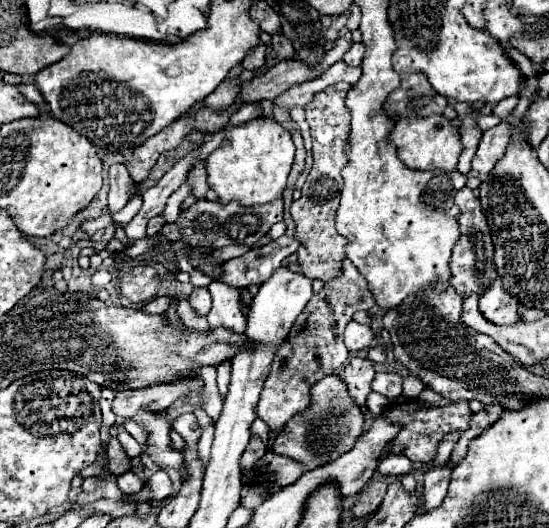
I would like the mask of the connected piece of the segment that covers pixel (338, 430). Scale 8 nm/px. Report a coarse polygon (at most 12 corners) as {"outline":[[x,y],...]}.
{"outline":[[345,382],[313,384],[271,450],[307,472],[349,452],[365,414]]}

